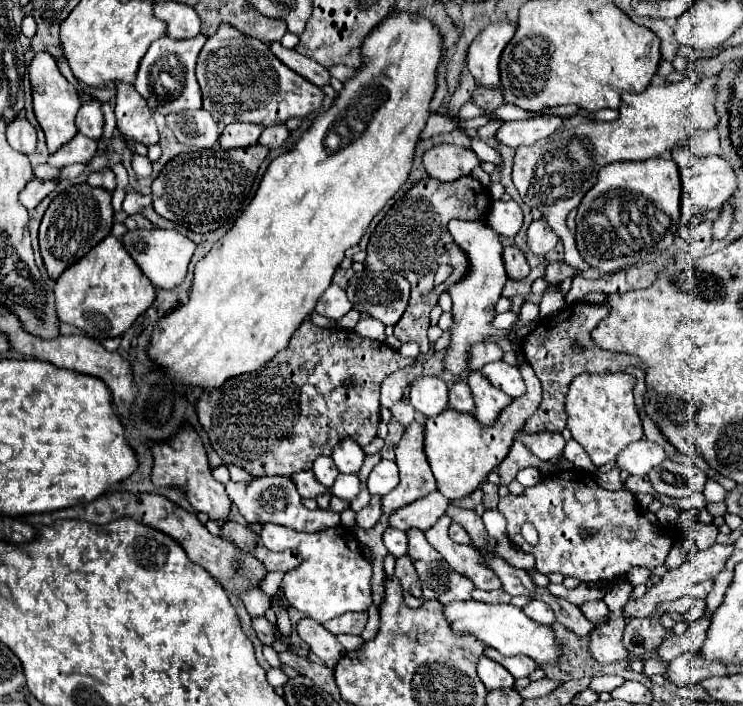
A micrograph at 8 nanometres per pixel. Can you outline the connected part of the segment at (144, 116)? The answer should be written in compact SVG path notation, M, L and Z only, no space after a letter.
M116 83L116 127L126 137L140 145L154 145L158 143L160 135L152 117L150 107L146 105L146 99L138 95L138 91L130 83Z

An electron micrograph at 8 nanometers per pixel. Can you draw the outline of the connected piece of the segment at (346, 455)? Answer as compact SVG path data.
M344 439L338 447L334 447L332 459L340 473L358 473L364 461L364 451L352 439Z

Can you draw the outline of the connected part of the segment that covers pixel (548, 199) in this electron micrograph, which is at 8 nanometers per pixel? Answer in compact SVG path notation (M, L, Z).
M710 75L710 77L700 79L700 83L696 83L696 85L690 79L682 79L678 83L664 83L664 85L652 83L642 93L624 93L624 117L620 115L616 121L604 123L594 117L572 115L572 117L564 119L562 127L550 139L542 139L530 147L516 149L514 167L512 167L512 181L514 181L522 201L530 207L538 207L542 211L544 219L550 223L550 227L562 239L566 263L572 263L580 271L588 269L580 251L576 249L576 241L566 225L566 217L574 207L578 207L578 203L582 201L586 191L594 187L594 183L598 179L598 171L604 165L616 163L616 161L642 161L642 159L660 157L666 151L670 151L674 147L674 143L688 139L696 129L714 129L718 125L716 81L718 81L718 77Z

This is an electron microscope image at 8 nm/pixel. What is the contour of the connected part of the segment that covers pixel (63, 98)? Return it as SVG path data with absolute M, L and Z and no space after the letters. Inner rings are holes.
M40 51L34 55L30 63L30 85L32 85L32 103L34 103L34 115L46 135L48 151L54 153L58 147L68 143L78 131L74 125L74 117L80 107L80 99L76 95L76 89L72 83L66 81L66 77L58 71L54 57L48 51Z

